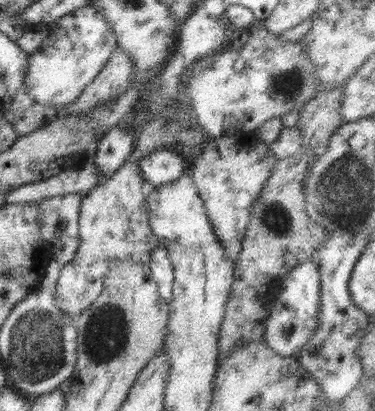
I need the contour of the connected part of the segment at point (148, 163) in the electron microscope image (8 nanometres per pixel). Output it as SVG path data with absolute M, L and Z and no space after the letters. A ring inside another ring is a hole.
M156 149L154 153L140 159L140 172L144 174L149 187L166 185L189 172L189 160L174 150L170 153L170 149Z

